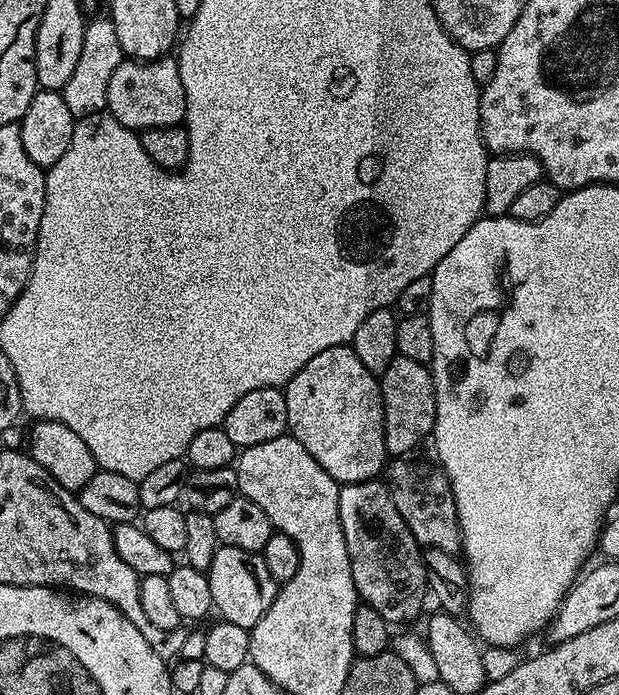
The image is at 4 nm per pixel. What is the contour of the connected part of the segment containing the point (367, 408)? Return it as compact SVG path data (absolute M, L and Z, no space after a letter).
M339 344L330 350L322 350L322 354L314 354L314 358L294 374L282 391L286 398L288 432L306 446L306 454L310 454L310 458L314 458L314 462L318 462L318 466L322 466L337 484L375 481L385 471L389 455L384 445L384 403L380 381L377 373L366 370L366 366L358 362L358 354L354 354L351 346Z

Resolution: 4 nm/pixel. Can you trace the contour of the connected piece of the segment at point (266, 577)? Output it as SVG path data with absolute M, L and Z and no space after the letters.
M229 544L217 548L214 560L210 562L207 573L210 582L210 598L213 609L220 620L234 622L234 626L252 629L270 610L278 591L276 579L266 570L263 555L238 550Z

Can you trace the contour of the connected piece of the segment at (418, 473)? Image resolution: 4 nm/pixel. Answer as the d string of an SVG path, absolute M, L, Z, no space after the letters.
M396 458L387 465L386 485L398 513L410 528L418 544L453 554L461 551L460 523L452 487L443 468L432 464L415 464L412 458Z

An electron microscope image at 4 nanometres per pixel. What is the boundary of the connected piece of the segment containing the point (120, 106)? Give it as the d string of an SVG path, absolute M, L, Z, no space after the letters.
M171 55L159 60L124 58L110 77L105 102L106 111L133 130L180 124L186 114L186 90L182 90L179 63Z

